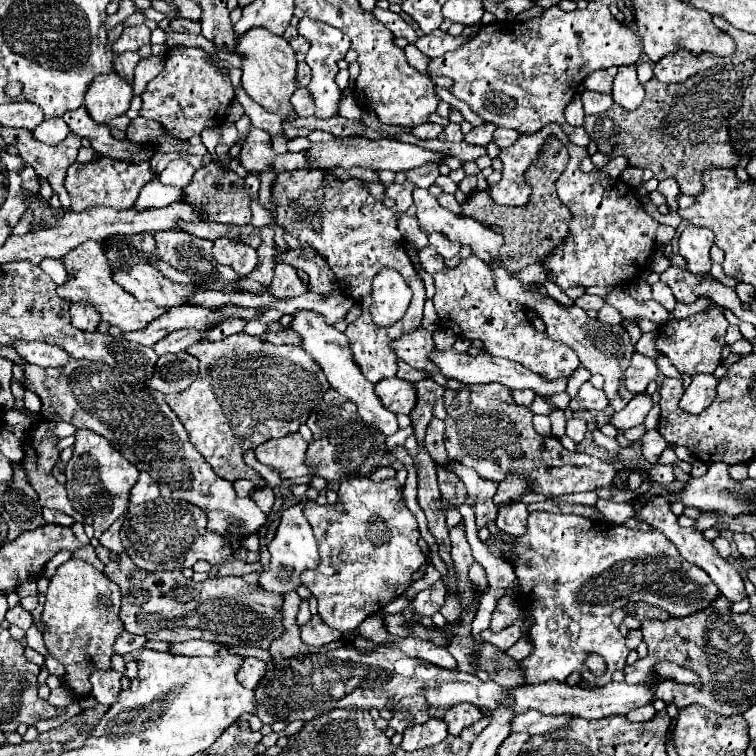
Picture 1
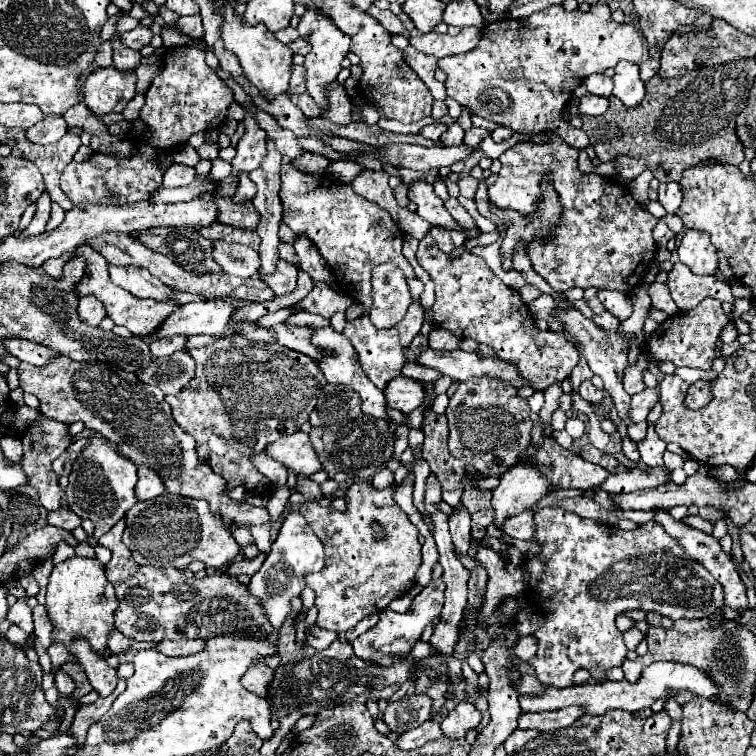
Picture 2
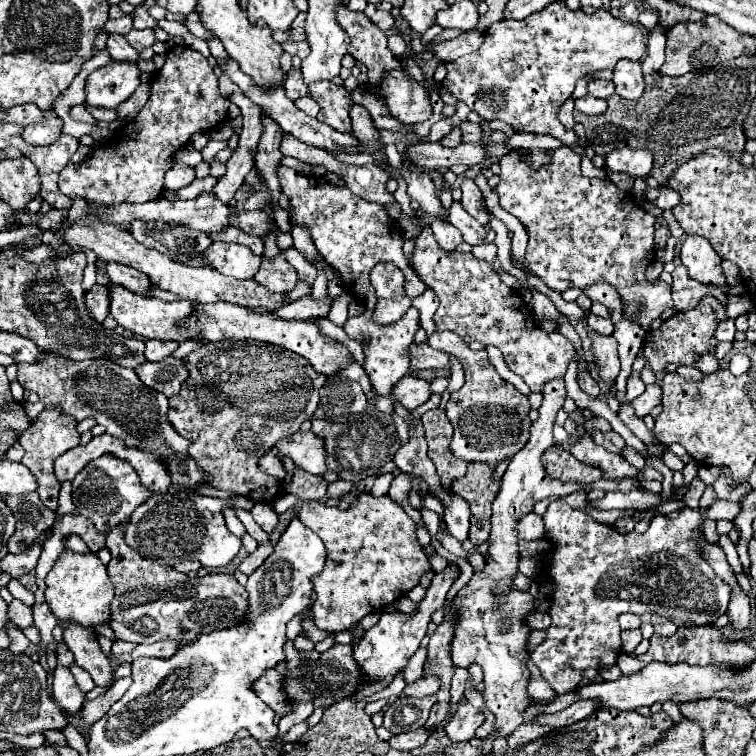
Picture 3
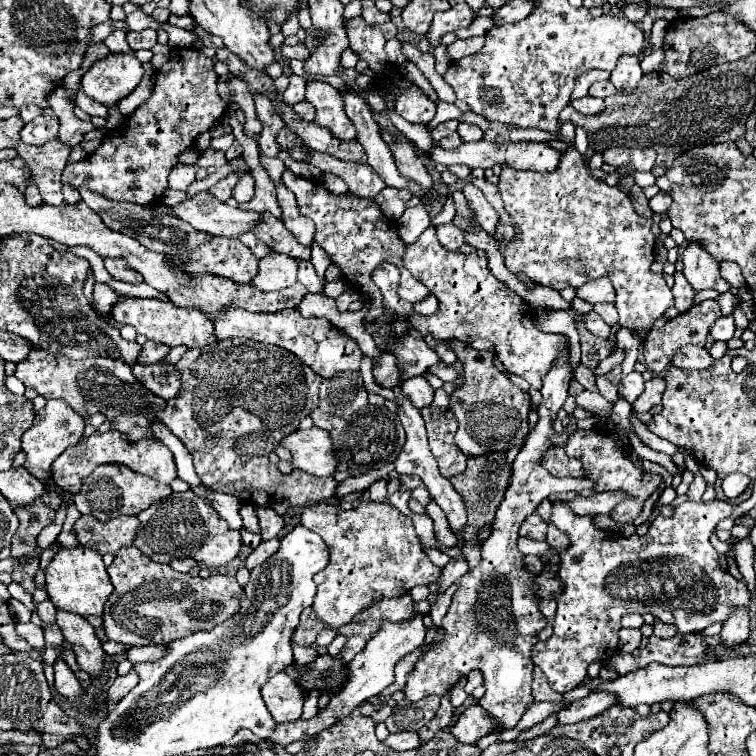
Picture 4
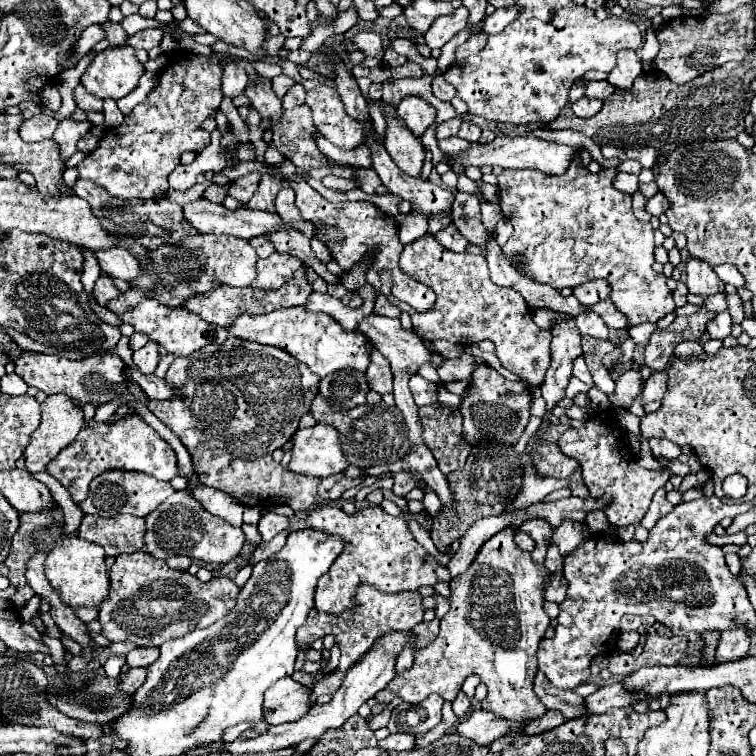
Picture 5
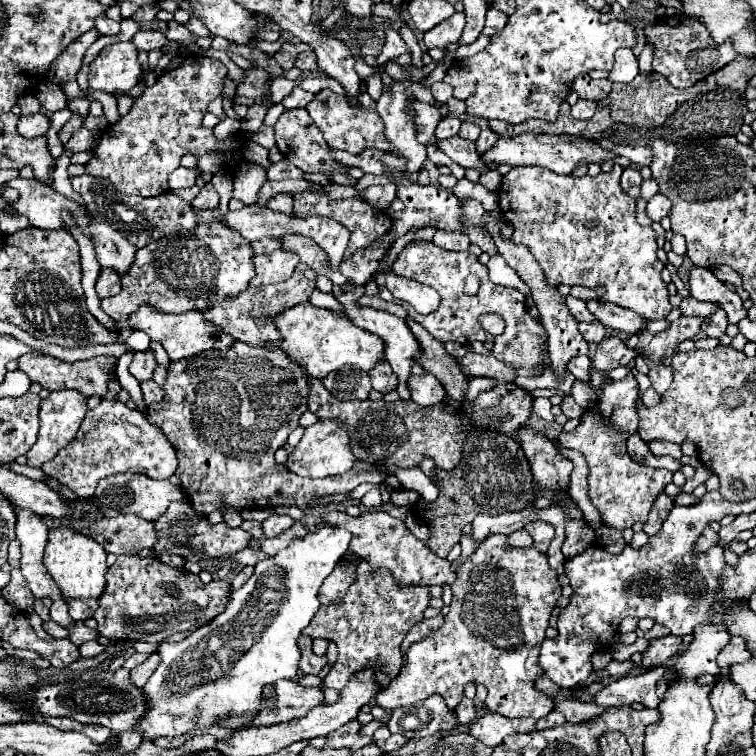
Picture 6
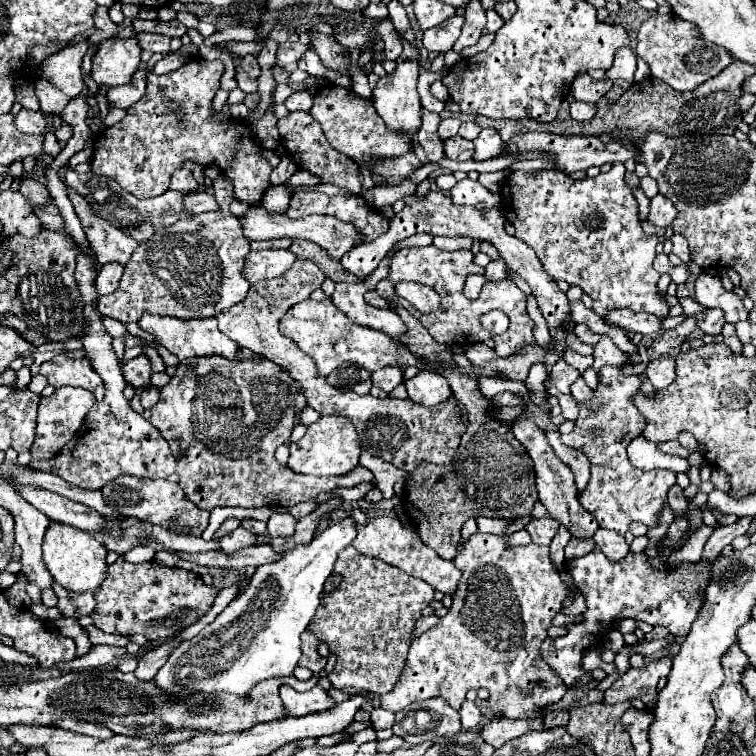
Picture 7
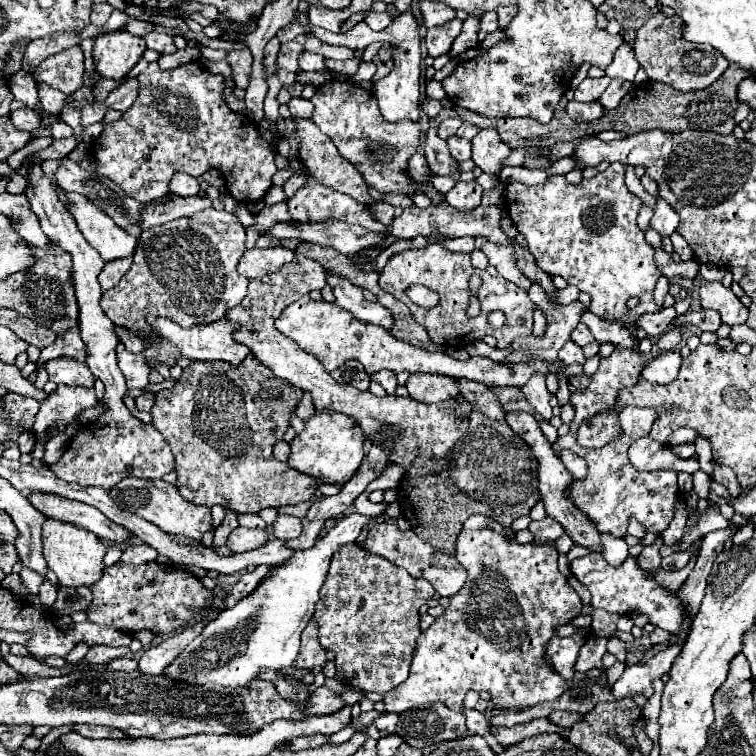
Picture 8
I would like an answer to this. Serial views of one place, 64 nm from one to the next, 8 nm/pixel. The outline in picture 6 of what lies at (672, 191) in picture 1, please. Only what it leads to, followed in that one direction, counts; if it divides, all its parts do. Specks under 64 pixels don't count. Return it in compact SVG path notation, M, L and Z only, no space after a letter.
M656 194L656 196L652 196L650 200L648 200L648 206L646 206L646 214L648 214L648 218L652 220L652 222L660 222L662 218L666 218L666 216L670 216L670 200L666 198L666 196L662 196L662 194Z

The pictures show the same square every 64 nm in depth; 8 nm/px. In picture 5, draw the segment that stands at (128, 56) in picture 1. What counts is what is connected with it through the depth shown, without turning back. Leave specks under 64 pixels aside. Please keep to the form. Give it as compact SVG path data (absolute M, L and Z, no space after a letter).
M104 22L104 30L106 30L106 38L110 40L110 46L122 46L126 42L126 32L120 24Z

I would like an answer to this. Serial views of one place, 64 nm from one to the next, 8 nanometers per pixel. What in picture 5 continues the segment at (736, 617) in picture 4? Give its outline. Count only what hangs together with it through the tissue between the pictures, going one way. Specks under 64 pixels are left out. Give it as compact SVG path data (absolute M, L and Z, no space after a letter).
M734 628L732 632L722 632L720 648L716 650L718 662L730 662L730 660L742 660L748 656L750 638L742 628Z

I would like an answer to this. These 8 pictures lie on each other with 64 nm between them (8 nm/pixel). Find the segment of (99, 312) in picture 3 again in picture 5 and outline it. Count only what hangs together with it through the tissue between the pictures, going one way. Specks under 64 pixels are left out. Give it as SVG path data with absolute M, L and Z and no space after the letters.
M102 274L102 276L98 278L96 286L94 286L94 298L96 298L96 302L98 302L100 306L104 306L108 300L116 298L118 294L120 294L120 290L114 286L112 278L110 278L108 274Z

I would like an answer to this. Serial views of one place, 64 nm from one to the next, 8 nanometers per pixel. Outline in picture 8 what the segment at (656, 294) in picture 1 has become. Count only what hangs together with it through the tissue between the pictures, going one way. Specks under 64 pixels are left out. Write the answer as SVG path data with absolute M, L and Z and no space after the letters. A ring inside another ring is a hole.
M620 162L610 164L606 172L598 172L590 180L582 180L578 186L570 186L564 176L550 176L546 184L526 186L520 182L508 184L506 210L514 220L520 234L526 236L530 254L536 264L550 276L562 276L568 284L578 286L588 292L592 302L590 310L604 320L618 320L624 324L634 324L646 312L658 312L652 292L660 278L660 270L654 264L654 248L646 244L644 232L636 224L636 216L642 208L642 200L628 192L624 184L624 166ZM638 296L638 308L630 310L626 306L628 298Z

